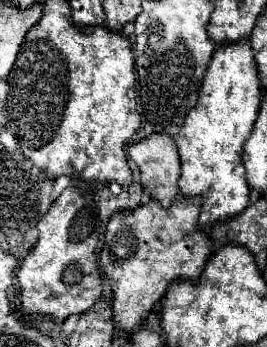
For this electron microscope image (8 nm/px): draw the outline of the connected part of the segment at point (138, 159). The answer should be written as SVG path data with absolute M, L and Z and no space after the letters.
M153 133L129 147L129 157L141 171L141 185L151 199L169 207L177 197L179 153L175 141L165 133Z

